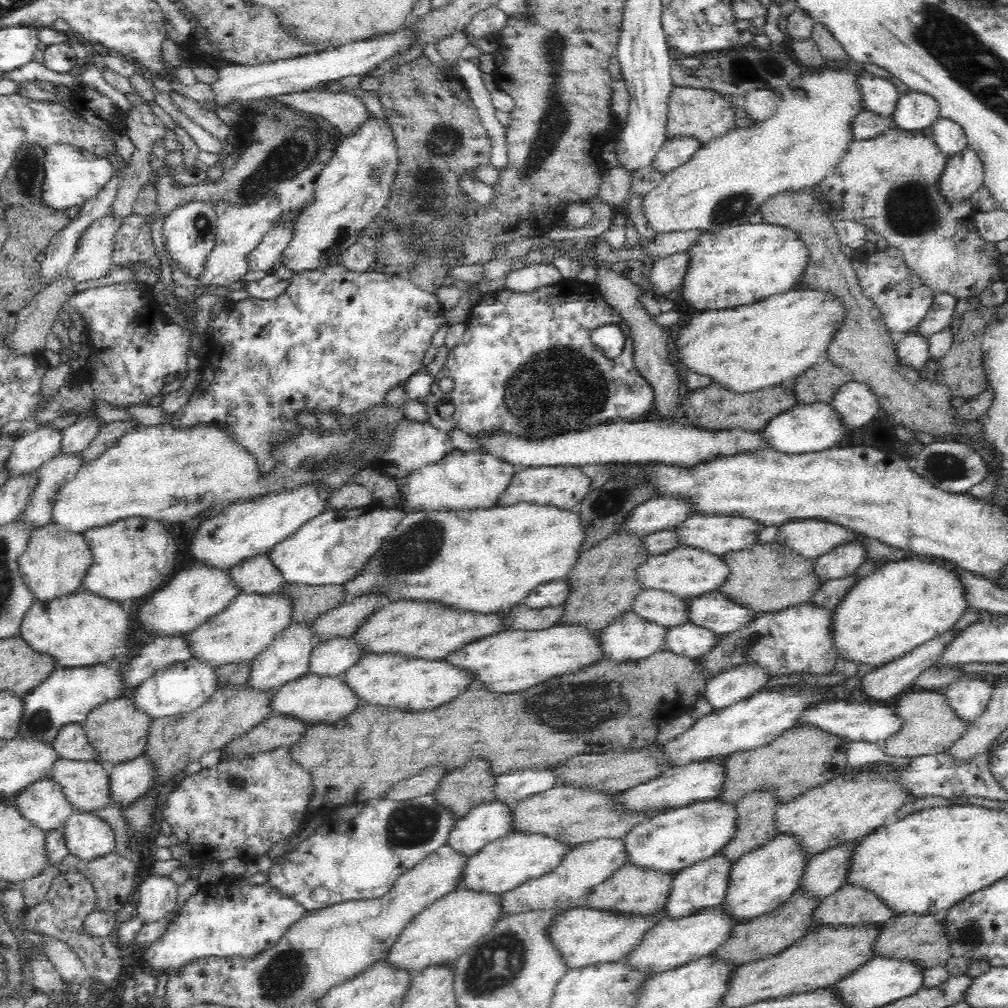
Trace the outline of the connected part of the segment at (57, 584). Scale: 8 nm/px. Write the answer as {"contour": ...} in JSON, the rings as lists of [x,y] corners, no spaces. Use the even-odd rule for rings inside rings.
{"contour":[[[48,522],[32,531],[27,550],[19,559],[19,570],[35,600],[49,601],[81,591],[92,564],[93,555],[83,533],[71,533]]]}

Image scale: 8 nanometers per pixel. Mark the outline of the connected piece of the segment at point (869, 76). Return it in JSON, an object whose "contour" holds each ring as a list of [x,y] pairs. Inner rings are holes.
{"contour":[[[861,64],[858,67],[861,70],[859,86],[863,92],[867,109],[883,116],[893,115],[900,96],[896,86],[888,78],[881,78],[880,75],[864,71]]]}

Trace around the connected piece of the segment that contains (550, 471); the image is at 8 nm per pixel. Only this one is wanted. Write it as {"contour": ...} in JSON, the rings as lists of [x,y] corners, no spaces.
{"contour":[[[539,466],[517,469],[510,486],[500,496],[498,505],[510,506],[517,502],[550,503],[562,509],[573,509],[588,494],[591,478],[578,466]]]}

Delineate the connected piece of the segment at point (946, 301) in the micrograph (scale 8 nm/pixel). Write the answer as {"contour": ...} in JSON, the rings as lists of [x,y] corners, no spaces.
{"contour":[[[936,293],[932,302],[932,308],[924,316],[924,320],[918,324],[915,329],[922,335],[930,336],[935,332],[940,332],[943,328],[948,327],[956,310],[958,299],[950,293]]]}

